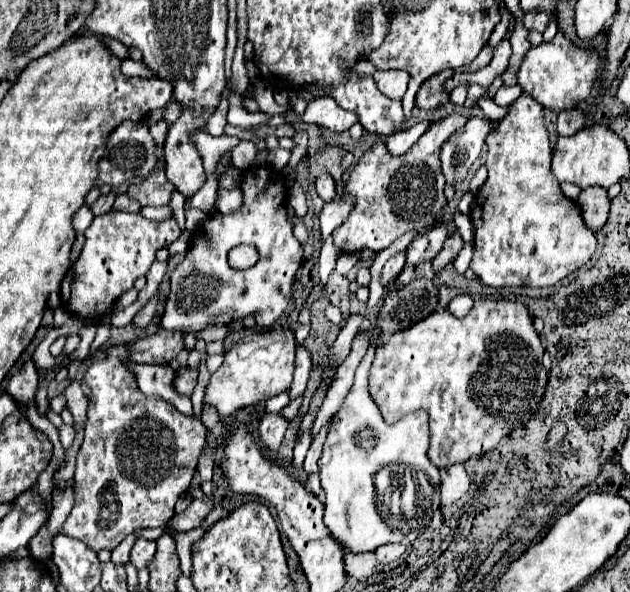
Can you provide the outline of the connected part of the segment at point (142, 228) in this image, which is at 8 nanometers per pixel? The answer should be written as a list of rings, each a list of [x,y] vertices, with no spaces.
[[[110,211],[94,217],[92,225],[84,231],[86,243],[78,261],[64,275],[60,295],[62,305],[82,319],[98,321],[114,307],[118,297],[134,287],[134,281],[148,273],[158,249],[168,247],[180,237],[180,227],[174,217],[164,221],[144,219],[138,213]]]

